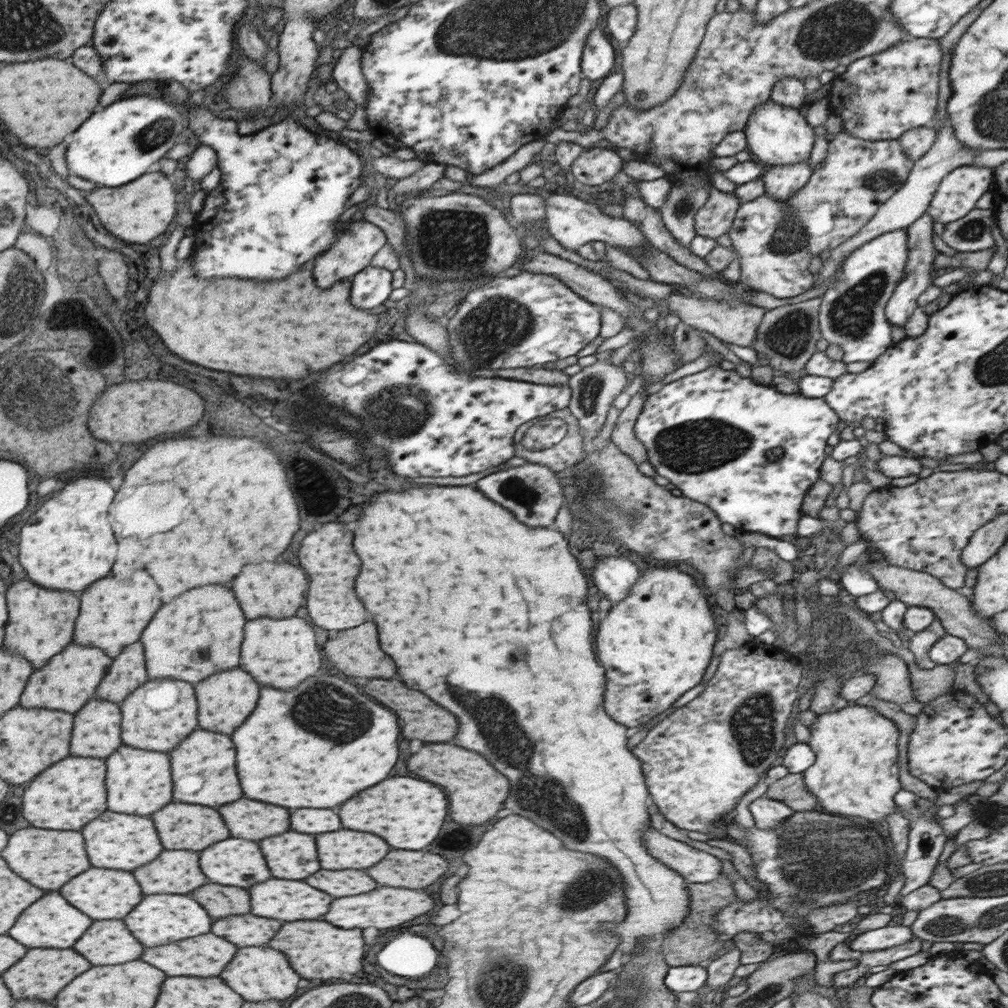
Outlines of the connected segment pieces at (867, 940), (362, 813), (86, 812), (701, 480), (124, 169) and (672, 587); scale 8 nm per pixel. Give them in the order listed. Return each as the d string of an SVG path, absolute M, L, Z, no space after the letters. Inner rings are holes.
M889 925L855 935L850 939L849 945L853 951L858 953L874 952L900 946L912 938L914 938L912 928Z
M394 776L376 784L376 788L368 788L356 798L348 800L344 806L340 806L338 814L342 826L348 830L376 834L398 850L422 850L432 844L442 830L448 814L446 808L448 800L438 786L424 780Z
M67 756L52 767L44 776L37 776L24 790L22 804L24 818L36 828L46 830L83 830L90 820L99 818L107 811L107 763L93 756Z
M713 365L701 372L684 376L680 380L676 380L676 382L670 382L657 394L647 396L643 410L636 420L636 425L634 425L634 432L636 438L645 447L649 462L657 474L664 476L670 483L674 484L682 492L683 497L705 504L716 513L716 517L721 524L730 524L738 532L760 532L764 536L781 539L783 536L796 536L797 534L796 529L798 529L799 520L804 515L801 510L802 501L810 487L819 479L822 463L829 450L826 440L836 431L838 423L839 418L836 412L832 411L832 408L824 401L824 397L805 398L801 394L782 394L774 386L763 386L753 381L751 377L738 375L735 369L723 370L719 365ZM752 444L756 444L756 452L746 452L748 448L752 448ZM772 448L782 448L784 450L784 458L780 462L768 462L766 460L766 452L772 450Z
M149 94L125 97L92 113L92 116L80 126L80 132L72 134L72 140L67 146L66 162L72 175L80 176L91 183L104 187L124 187L132 180L142 177L152 164L156 164L178 140L184 128L182 114L166 104L162 98L154 98Z
M672 565L644 568L642 576L630 587L630 596L610 608L596 634L598 658L602 666L606 664L608 676L612 676L604 694L605 711L633 732L649 719L672 707L684 692L698 686L713 657L712 648L716 644L716 637L721 634L721 628L714 618L715 613L696 578Z

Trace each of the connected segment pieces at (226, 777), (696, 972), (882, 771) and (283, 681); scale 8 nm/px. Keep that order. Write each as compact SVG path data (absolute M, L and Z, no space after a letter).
M197 727L197 730L192 732L183 743L169 752L169 756L178 802L216 808L242 798L242 790L236 774L236 762L234 762L236 750L226 734Z
M678 965L669 967L665 976L666 988L674 993L704 991L707 970L701 965Z
M846 705L840 710L818 714L809 726L810 739L807 745L816 752L816 764L803 773L806 788L818 799L820 806L832 814L860 816L870 822L884 822L896 812L895 794L902 789L898 779L898 739L897 724L882 716L874 707Z
M258 618L248 622L248 640L244 640L244 670L256 676L262 686L292 690L320 670L320 650L314 628L302 618Z

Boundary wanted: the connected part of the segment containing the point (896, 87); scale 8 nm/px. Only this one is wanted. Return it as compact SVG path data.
M913 37L874 56L859 58L849 64L844 73L836 75L828 94L832 114L842 118L842 133L850 133L867 141L896 140L907 130L929 126L937 112L941 62L942 50L938 39Z

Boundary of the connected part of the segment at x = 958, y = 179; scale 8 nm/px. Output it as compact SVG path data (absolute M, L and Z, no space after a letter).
M964 165L949 172L940 182L927 213L933 222L950 224L964 218L989 190L994 169Z

